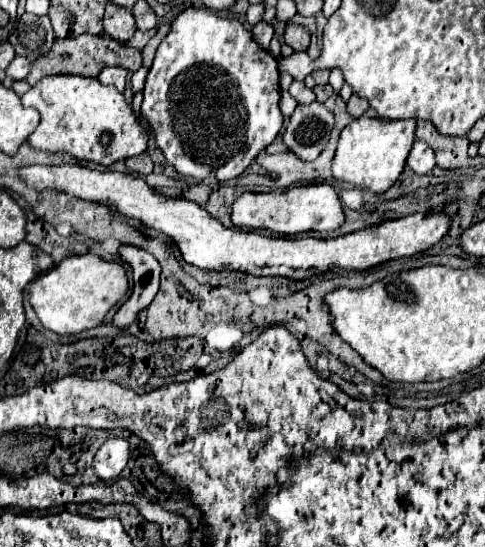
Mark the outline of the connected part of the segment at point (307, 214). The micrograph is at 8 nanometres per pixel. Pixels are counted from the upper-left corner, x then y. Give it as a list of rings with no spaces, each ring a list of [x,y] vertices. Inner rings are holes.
[[[320,183],[272,193],[242,193],[232,205],[230,219],[236,229],[272,231],[286,237],[298,237],[300,233],[308,231],[336,231],[344,223],[344,213],[334,187],[328,183]]]

